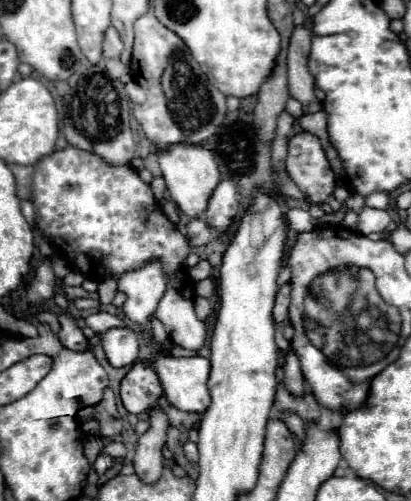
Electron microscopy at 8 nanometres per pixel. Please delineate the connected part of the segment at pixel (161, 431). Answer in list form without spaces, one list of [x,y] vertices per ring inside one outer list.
[[[153,410],[149,424],[151,424],[149,432],[139,436],[133,466],[135,466],[135,474],[141,478],[141,482],[155,484],[161,478],[161,472],[163,472],[161,448],[165,444],[169,420],[161,410]]]

